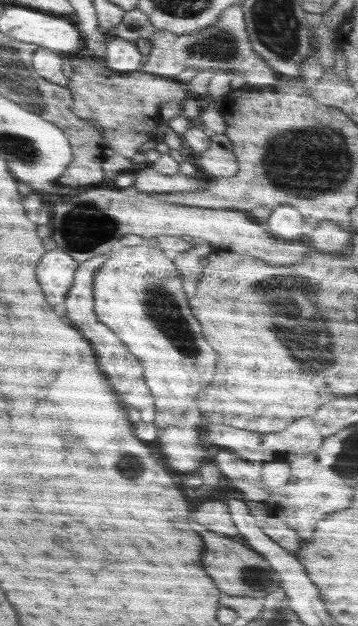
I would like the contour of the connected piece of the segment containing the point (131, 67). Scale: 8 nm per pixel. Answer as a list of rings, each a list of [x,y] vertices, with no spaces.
[[[113,36],[107,42],[105,55],[105,65],[120,74],[138,71],[145,62],[135,42]]]

